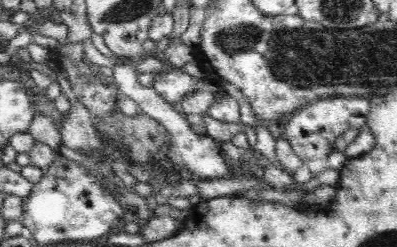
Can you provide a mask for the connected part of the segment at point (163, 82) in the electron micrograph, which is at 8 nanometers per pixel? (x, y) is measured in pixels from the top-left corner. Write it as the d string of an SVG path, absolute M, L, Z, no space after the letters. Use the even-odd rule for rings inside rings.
M182 68L165 73L161 72L155 75L155 79L153 92L161 94L161 97L176 108L187 92L205 89L204 81L198 81L197 77L189 75Z

